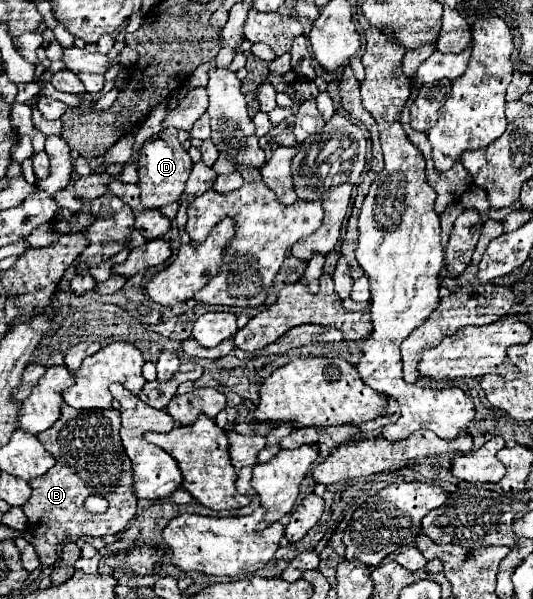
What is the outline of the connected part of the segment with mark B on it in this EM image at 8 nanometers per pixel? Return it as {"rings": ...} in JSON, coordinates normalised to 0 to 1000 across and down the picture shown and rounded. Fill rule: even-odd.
{"rings":[[[114,678],[111,701],[69,725],[73,738],[99,758],[103,778],[54,805],[62,825],[43,845],[54,868],[51,888],[62,895],[75,940],[99,945],[103,912],[152,895],[201,895],[238,881],[257,855],[257,828],[250,821],[250,785],[223,731],[223,684],[144,684]],[[182,825],[201,831],[205,851],[171,858],[156,848],[163,828]]]}

